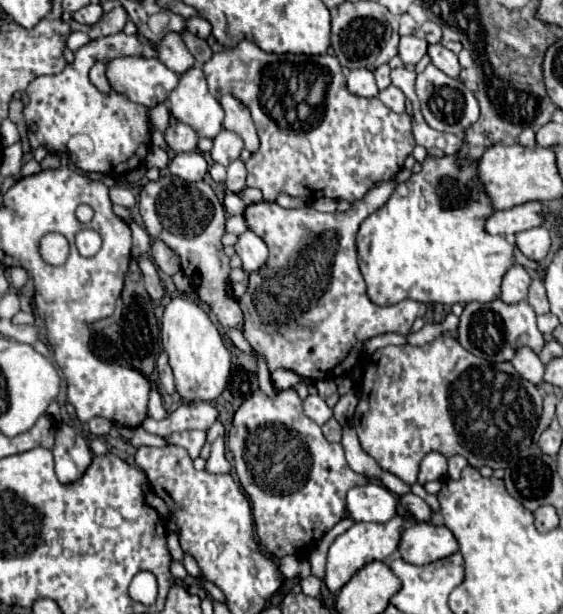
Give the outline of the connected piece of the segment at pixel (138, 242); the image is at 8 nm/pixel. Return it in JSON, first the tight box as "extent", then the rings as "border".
{"extent":[130,221,150,255],"border":[[[134,221],[130,223],[130,230],[132,233],[132,253],[134,253],[134,255],[146,253],[146,251],[150,249],[150,237],[148,233],[142,226]]]}

